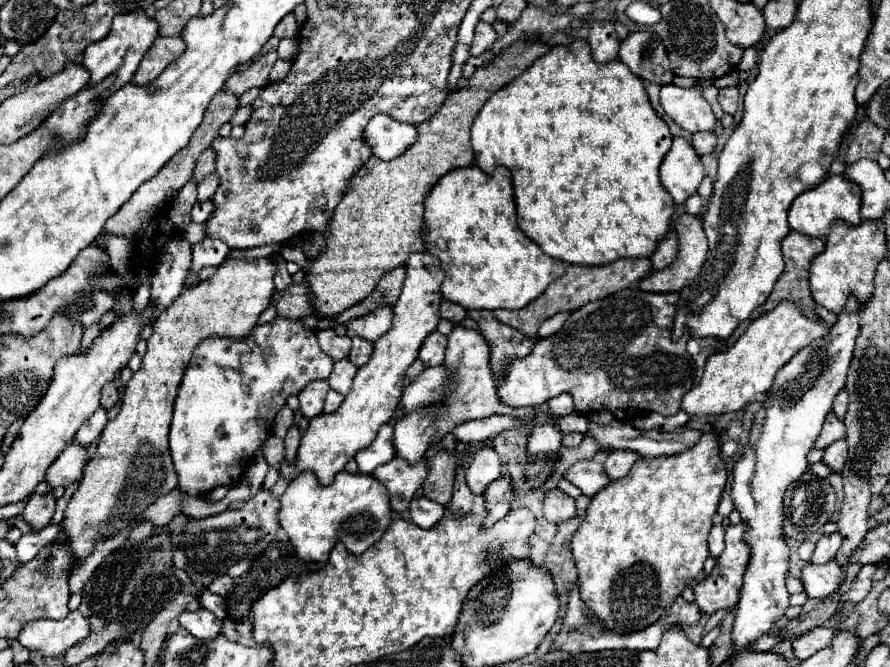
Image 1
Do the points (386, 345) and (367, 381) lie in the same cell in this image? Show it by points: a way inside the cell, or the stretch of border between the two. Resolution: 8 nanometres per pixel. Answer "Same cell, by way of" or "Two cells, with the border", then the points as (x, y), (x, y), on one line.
Same cell, by way of (372, 382)

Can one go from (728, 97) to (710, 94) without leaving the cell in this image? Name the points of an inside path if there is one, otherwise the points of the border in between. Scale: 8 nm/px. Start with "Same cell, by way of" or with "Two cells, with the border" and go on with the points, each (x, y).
Two cells, with the border (719, 89), (718, 99), (724, 114)

